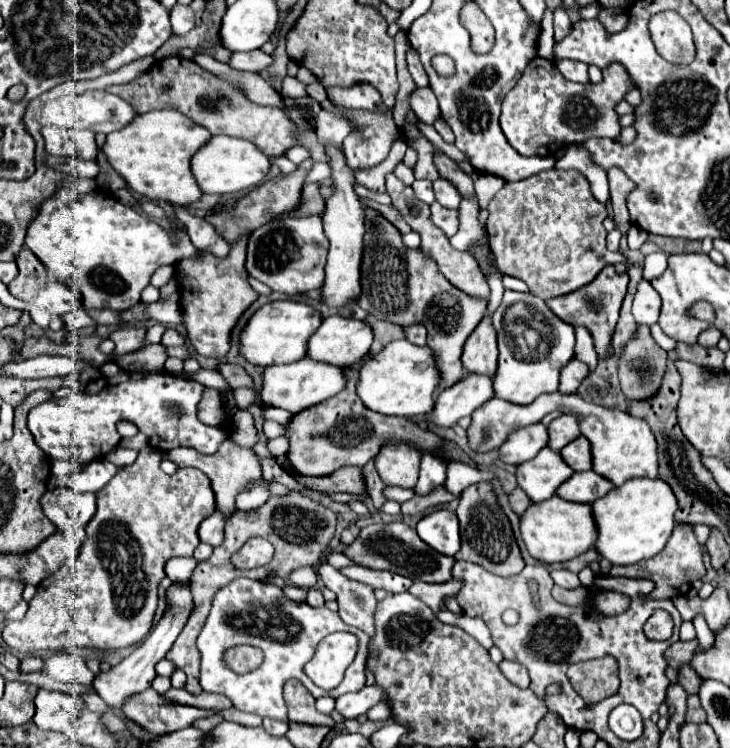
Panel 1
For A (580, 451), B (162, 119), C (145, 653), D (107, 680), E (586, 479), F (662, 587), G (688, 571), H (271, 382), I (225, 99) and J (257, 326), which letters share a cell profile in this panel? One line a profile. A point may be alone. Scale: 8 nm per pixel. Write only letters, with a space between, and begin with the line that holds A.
A
B
C D
E
F G
H
I
J

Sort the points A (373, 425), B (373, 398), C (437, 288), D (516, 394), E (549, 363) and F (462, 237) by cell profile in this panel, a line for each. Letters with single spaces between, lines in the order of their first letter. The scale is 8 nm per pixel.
A
B
C
D E
F

